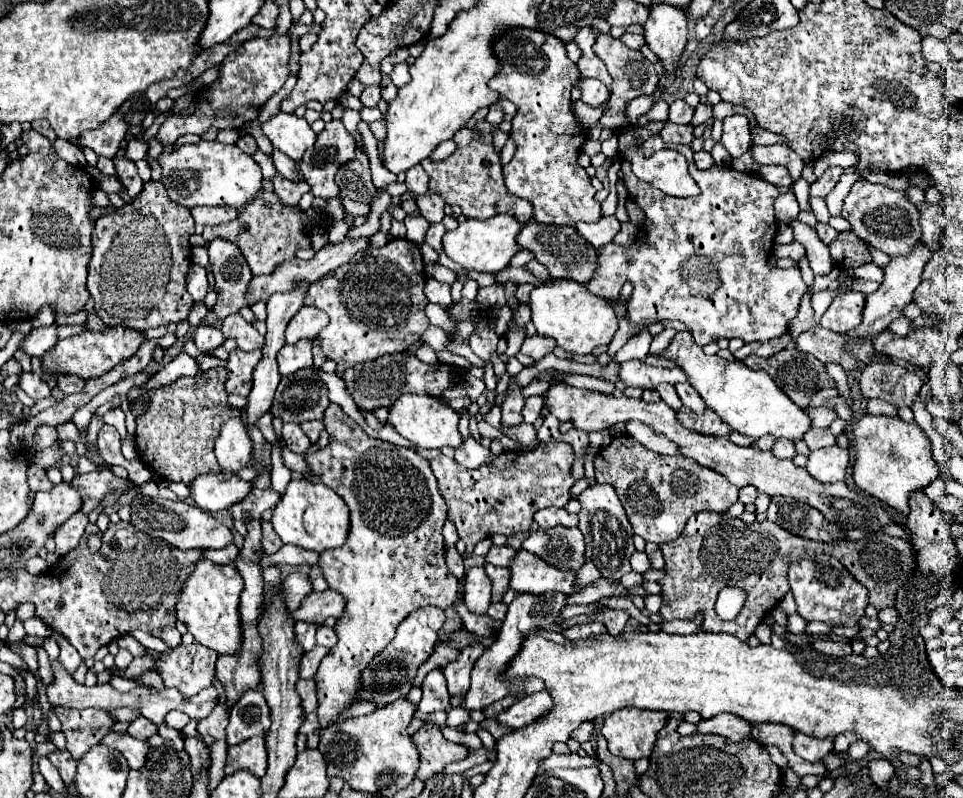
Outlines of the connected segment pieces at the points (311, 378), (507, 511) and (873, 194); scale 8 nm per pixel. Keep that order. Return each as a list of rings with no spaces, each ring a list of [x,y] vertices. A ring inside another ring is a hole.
[[[308,367],[280,379],[272,405],[284,423],[322,419],[326,407],[330,405],[328,389],[314,367]]]
[[[548,441],[540,443],[532,451],[504,451],[498,457],[490,455],[490,459],[478,467],[478,469],[466,469],[458,461],[438,455],[430,461],[432,471],[438,479],[440,493],[446,499],[448,505],[448,519],[454,521],[458,529],[458,537],[466,543],[464,559],[472,555],[472,547],[490,535],[502,533],[502,535],[514,535],[520,531],[528,531],[534,523],[534,513],[544,507],[564,507],[570,501],[570,487],[574,485],[574,479],[570,477],[570,467],[574,463],[574,449],[570,443],[564,441]]]
[[[858,179],[850,193],[844,199],[844,207],[840,217],[844,217],[850,225],[852,231],[866,241],[868,245],[888,253],[890,257],[896,255],[908,255],[912,245],[916,245],[922,237],[920,231],[920,211],[910,203],[908,197],[904,197],[900,191],[894,191],[886,185],[880,183],[870,183],[868,179]]]

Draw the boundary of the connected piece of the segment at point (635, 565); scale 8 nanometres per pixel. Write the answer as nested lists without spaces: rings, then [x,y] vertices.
[[[636,551],[636,553],[630,557],[630,565],[632,565],[632,569],[638,571],[638,573],[644,573],[644,571],[652,569],[650,559],[646,557],[646,553],[640,553],[640,551]]]

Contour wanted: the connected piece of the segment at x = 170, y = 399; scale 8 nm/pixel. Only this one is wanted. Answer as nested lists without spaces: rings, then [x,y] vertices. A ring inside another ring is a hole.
[[[214,367],[210,371],[200,371],[196,377],[180,377],[164,389],[156,389],[156,397],[148,397],[148,409],[136,419],[136,449],[138,459],[156,475],[166,481],[182,481],[192,485],[192,481],[204,473],[216,473],[214,443],[220,435],[222,423],[238,417],[240,411],[230,407],[224,389],[226,369]],[[168,391],[166,395],[162,395]],[[188,439],[188,445],[186,445]],[[192,439],[192,449],[190,449]]]

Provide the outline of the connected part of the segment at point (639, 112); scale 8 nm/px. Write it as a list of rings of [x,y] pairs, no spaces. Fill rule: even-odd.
[[[650,95],[636,97],[636,99],[632,99],[632,101],[626,105],[624,115],[626,115],[626,119],[628,119],[630,123],[636,123],[640,117],[644,117],[644,115],[652,109],[652,105],[654,105],[654,99],[652,99]]]

